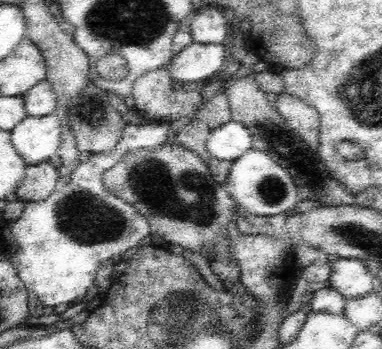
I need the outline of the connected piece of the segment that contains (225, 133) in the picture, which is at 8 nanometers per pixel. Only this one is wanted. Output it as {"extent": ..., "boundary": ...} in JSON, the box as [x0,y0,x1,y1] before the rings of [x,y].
{"extent":[206,120,252,161],"boundary":[[[230,120],[211,130],[206,140],[210,158],[234,161],[251,148],[252,135],[245,125]]]}

